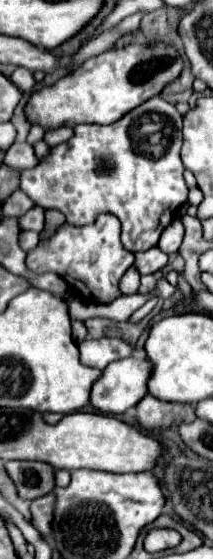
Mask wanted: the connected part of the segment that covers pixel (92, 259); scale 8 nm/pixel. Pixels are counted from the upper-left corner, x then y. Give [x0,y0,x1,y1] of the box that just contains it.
[27,214,133,304]

